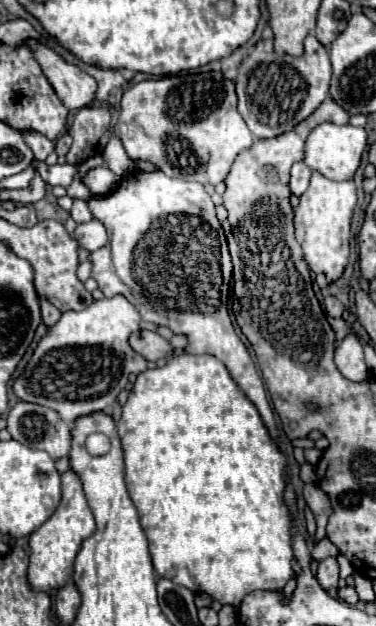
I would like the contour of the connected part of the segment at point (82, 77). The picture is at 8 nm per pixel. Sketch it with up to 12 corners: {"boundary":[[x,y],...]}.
{"boundary":[[36,39],[32,49],[66,109],[94,103],[96,81]]}

